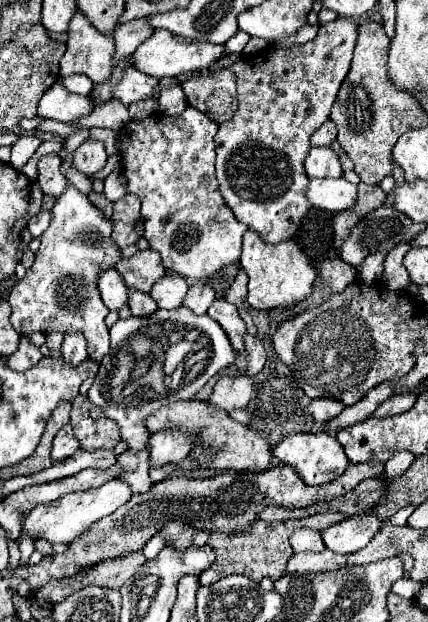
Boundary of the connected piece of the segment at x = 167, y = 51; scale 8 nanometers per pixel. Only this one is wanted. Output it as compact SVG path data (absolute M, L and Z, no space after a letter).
M156 29L150 39L146 39L136 51L134 51L134 67L144 71L146 75L154 75L158 79L162 77L176 77L182 73L196 73L202 69L208 69L214 61L226 55L224 45L212 45L208 41L188 41L184 37L176 37L168 33L166 29Z

